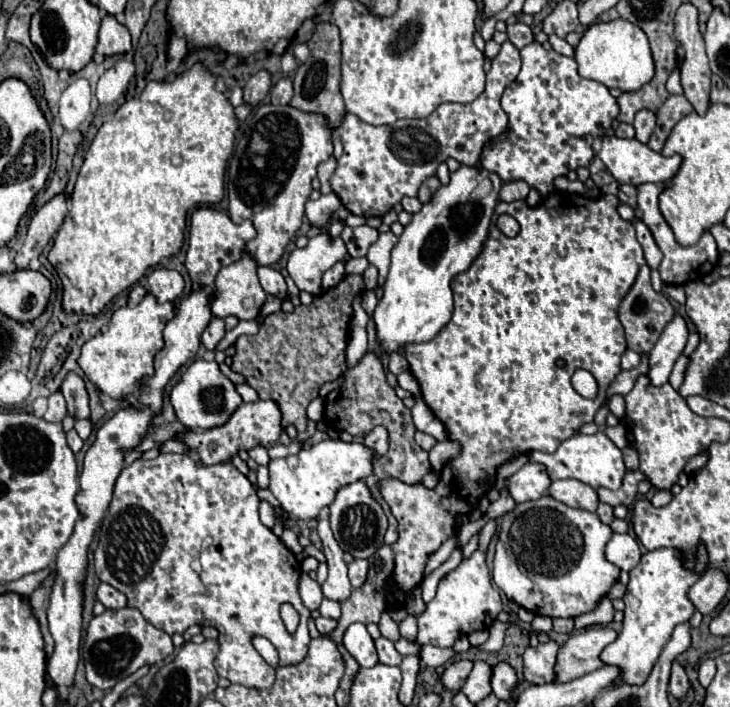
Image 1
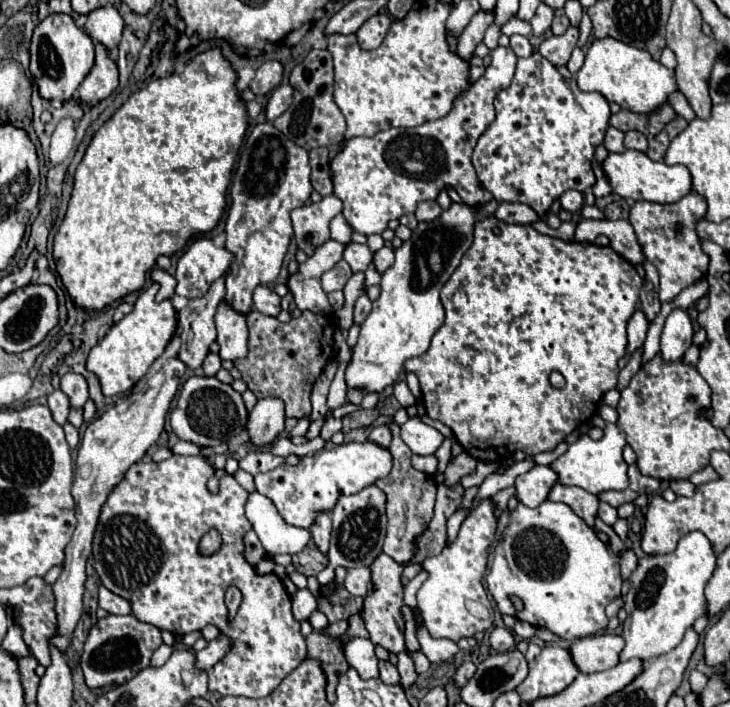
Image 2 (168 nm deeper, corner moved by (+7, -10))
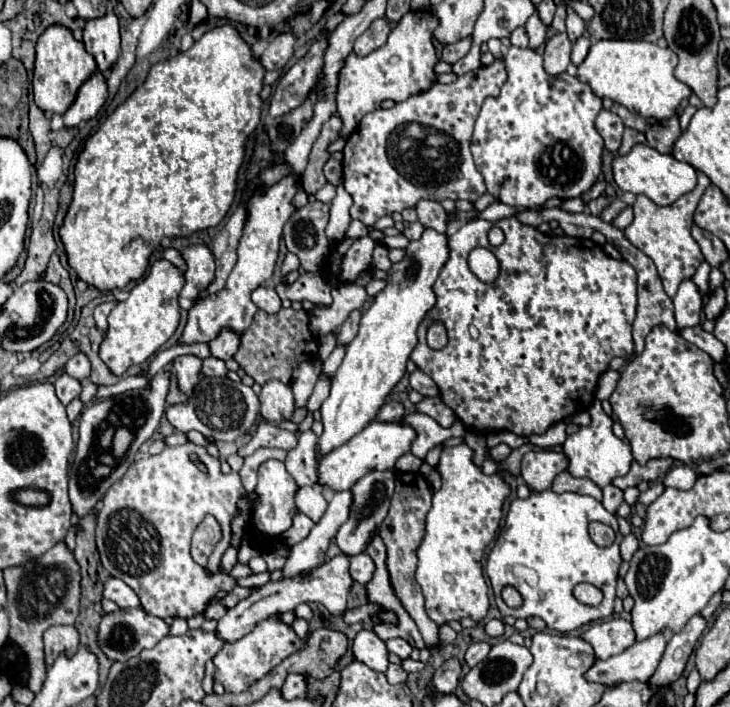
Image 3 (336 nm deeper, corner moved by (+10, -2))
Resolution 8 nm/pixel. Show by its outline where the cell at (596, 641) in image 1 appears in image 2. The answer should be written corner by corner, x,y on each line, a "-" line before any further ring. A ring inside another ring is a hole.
594,634
578,638
570,646
570,654
584,674
602,672
620,662
620,652
624,648
624,638
620,634

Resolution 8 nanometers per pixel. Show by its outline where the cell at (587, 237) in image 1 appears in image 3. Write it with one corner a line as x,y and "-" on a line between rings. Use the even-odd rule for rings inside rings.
473,218
465,222
449,238
449,260
439,272
433,286
437,302
427,312
419,326
419,344
411,352
411,360
419,370
429,374
445,406
463,422
467,432
493,434
509,430
513,434
545,434
555,422
567,420
575,412
587,412
595,400
599,378
609,368
611,358
629,358
633,354
631,326
637,306
637,278
633,266
625,260
613,260
603,252
599,244
589,238
547,236
533,226
521,224
517,218
501,218
487,222
-
499,226
505,234
501,246
491,246
487,232
-
473,248
487,248
501,264
501,272
495,282
479,282
467,266
467,256
-
433,322
441,322
447,328
449,342
441,350
427,346
425,334

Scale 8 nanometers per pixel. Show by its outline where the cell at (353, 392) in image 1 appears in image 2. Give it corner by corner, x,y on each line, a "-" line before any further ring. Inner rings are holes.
392,426
392,444
390,452
394,456
394,466
388,478
376,480
376,486
380,486
388,494
388,532
384,542
384,552
392,556
398,564
408,564
418,554
416,540
422,536
422,532
428,528
432,514
434,514
434,502
436,502
436,482
424,472
418,472
412,468
410,448
400,438
400,426

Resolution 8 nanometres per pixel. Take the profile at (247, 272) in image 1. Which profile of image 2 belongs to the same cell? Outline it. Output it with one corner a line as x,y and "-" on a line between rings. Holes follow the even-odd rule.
224,302
216,312
216,344
220,346
222,360
238,360
248,354
248,326
246,316
236,314
236,310
228,310

